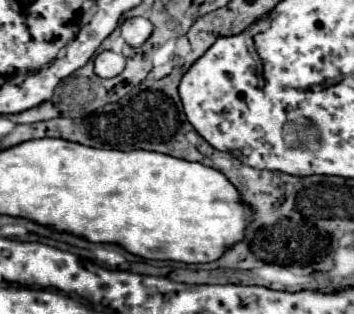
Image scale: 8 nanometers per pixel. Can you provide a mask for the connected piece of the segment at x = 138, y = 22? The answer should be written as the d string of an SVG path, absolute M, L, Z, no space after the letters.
M127 18L121 24L121 36L129 46L141 46L153 32L153 24L147 18Z

